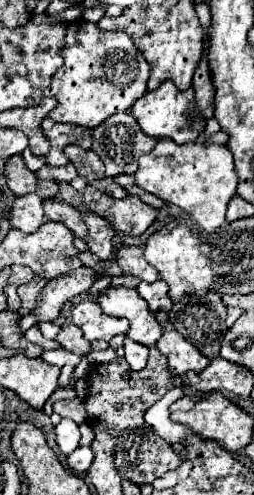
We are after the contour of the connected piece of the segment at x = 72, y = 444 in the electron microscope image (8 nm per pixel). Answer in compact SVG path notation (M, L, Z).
M62 420L56 428L56 442L62 450L62 454L72 454L72 450L78 446L78 440L80 440L80 430L78 430L78 424L74 420Z

